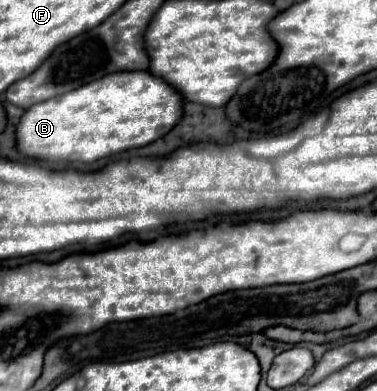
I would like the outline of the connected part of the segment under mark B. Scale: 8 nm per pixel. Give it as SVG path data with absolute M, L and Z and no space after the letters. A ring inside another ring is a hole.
M149 72L107 74L79 90L31 106L17 126L17 150L49 162L95 162L165 136L181 120L181 106L179 94Z

